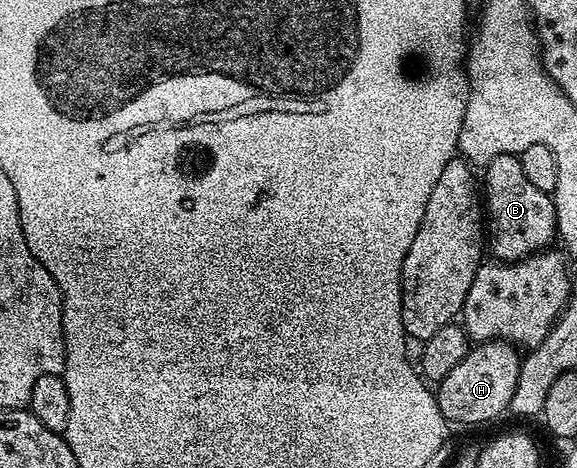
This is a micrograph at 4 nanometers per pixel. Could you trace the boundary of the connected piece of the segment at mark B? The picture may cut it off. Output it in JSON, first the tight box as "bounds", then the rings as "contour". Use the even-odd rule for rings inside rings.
{"bounds":[484,154,558,262],"contour":[[[500,154],[500,158],[492,158],[484,166],[484,172],[484,220],[488,225],[489,255],[491,252],[495,261],[509,262],[547,251],[558,234],[553,195],[537,188],[525,176],[517,155]]]}

